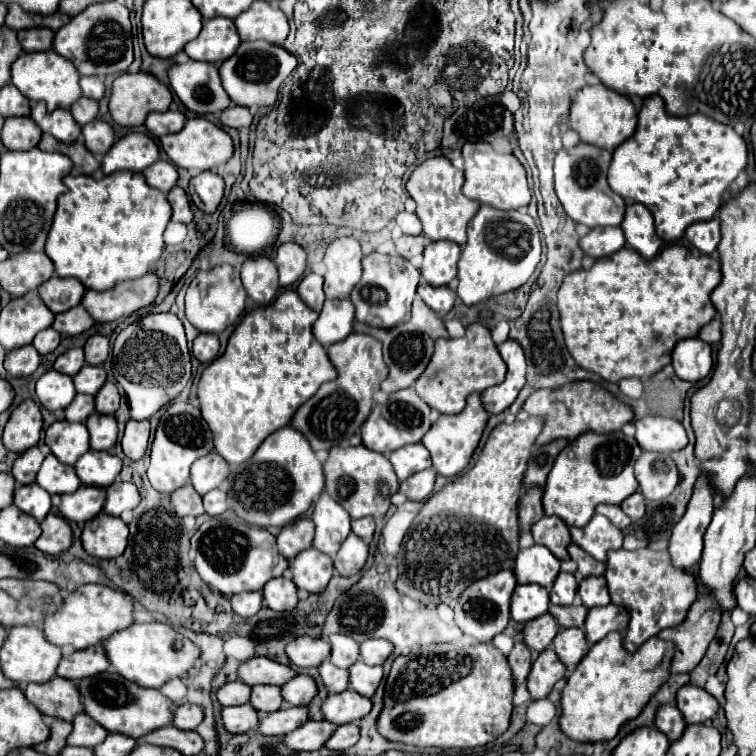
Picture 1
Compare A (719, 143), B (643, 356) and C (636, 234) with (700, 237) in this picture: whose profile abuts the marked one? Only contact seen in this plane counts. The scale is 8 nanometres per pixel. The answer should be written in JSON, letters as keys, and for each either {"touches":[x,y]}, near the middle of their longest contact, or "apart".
{"A":{"touches":[697,221]},"B":{"touches":[701,252]},"C":"apart"}

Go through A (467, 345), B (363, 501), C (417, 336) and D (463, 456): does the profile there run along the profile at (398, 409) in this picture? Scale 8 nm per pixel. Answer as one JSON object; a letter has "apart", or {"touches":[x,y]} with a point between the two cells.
{"A":{"touches":[422,399]},"B":{"touches":[372,449]},"C":{"touches":[398,389]},"D":{"touches":[427,430]}}

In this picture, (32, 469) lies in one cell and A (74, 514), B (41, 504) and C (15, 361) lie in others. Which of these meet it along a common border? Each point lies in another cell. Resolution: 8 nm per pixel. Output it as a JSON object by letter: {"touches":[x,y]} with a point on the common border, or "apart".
{"A":"apart","B":{"touches":[26,484]},"C":"apart"}

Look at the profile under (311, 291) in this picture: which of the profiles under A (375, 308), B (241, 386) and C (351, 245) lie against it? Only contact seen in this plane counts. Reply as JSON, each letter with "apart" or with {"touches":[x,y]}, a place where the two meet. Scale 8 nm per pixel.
{"A":"apart","B":{"touches":[305,302]},"C":{"touches":[322,288]}}

